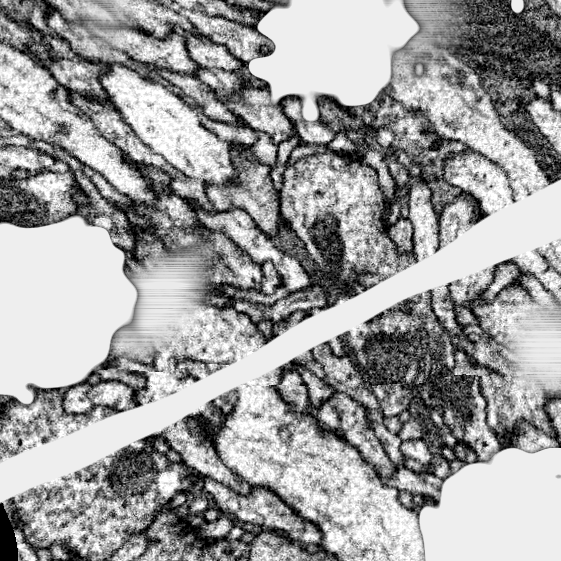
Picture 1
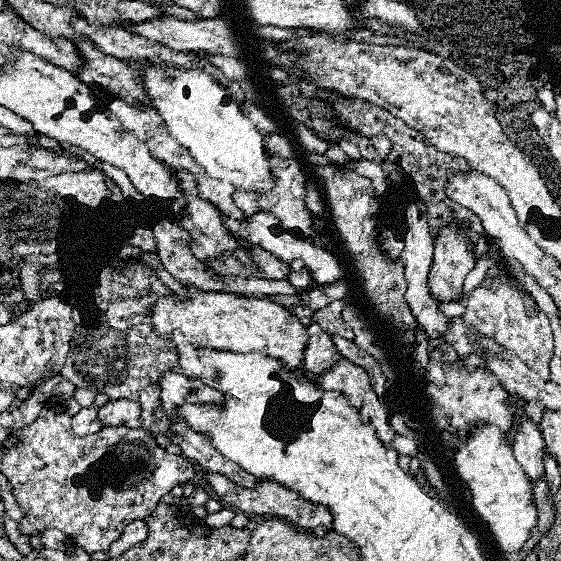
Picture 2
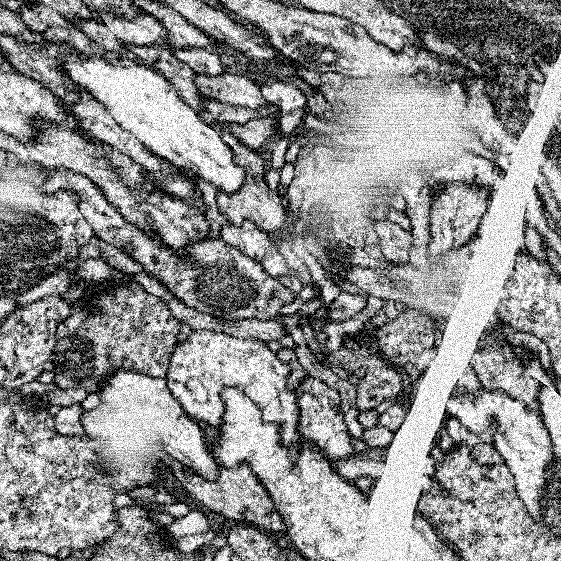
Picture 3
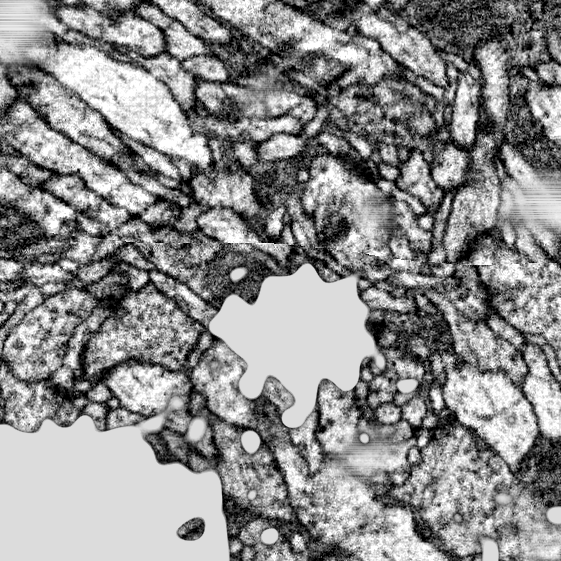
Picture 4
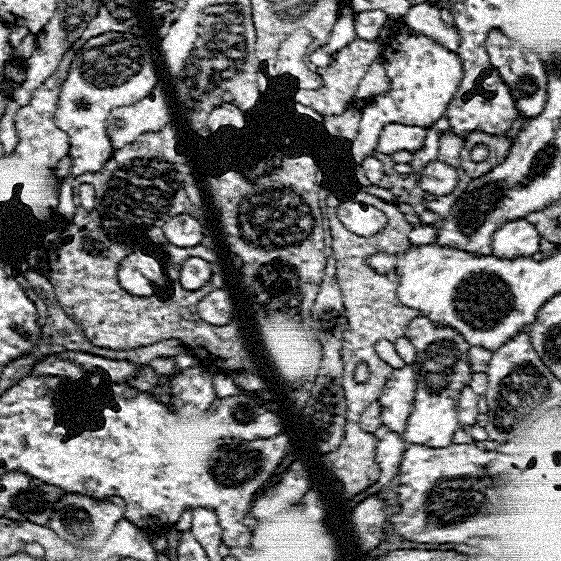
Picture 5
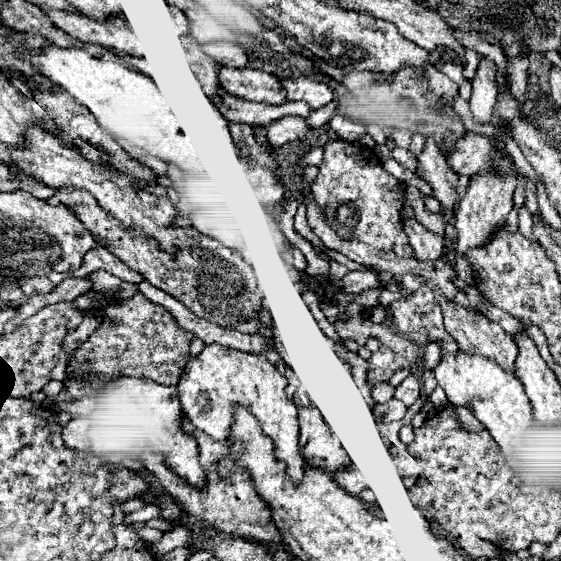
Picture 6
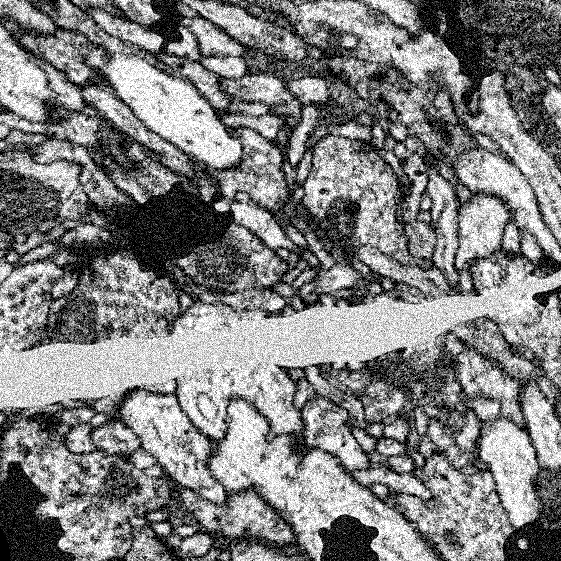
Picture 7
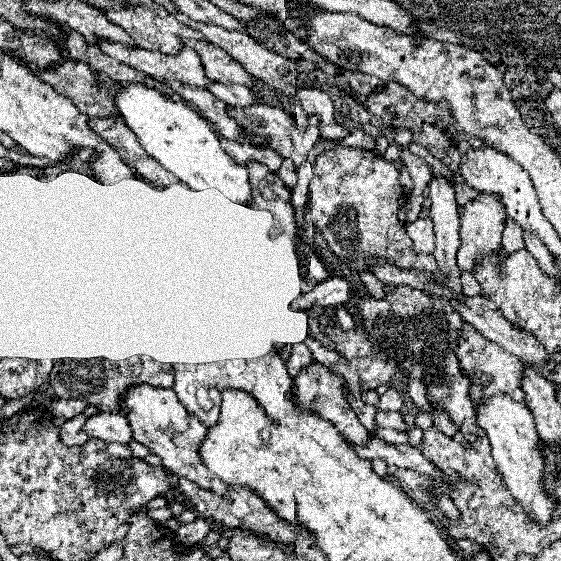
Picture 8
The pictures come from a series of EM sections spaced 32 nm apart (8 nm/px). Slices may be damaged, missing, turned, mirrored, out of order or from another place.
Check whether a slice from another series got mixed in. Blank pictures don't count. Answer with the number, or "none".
5

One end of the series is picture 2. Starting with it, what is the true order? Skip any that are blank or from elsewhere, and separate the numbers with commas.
2, 1, 8, 7, 3, 6, 4

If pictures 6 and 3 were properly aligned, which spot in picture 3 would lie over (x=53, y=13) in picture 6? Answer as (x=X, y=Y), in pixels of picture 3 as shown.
(x=72, y=17)

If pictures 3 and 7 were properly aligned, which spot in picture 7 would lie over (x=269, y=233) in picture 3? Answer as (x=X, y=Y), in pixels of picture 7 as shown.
(x=264, y=205)

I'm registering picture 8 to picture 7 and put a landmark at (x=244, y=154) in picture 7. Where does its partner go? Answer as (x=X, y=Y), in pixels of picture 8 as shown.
(x=249, y=187)

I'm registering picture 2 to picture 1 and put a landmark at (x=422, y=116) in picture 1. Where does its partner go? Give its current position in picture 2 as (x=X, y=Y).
(x=421, y=127)

